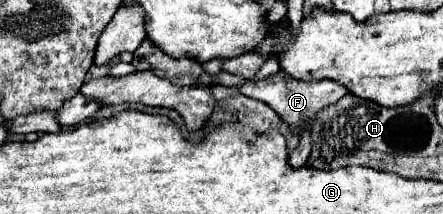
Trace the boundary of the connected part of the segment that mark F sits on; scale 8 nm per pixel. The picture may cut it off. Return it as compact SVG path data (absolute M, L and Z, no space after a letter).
M278 71L278 73L262 79L262 81L246 81L246 83L242 83L242 85L238 85L238 91L240 91L242 95L250 97L250 99L268 103L268 105L280 115L280 119L282 119L286 125L290 125L290 127L294 127L294 129L298 127L298 133L300 133L299 144L298 147L296 147L296 151L290 155L290 157L296 157L296 159L290 159L292 167L304 165L304 163L308 161L308 157L310 157L310 141L312 141L312 139L310 139L310 129L304 127L304 125L308 125L322 109L334 105L336 101L340 101L340 99L348 93L344 85L340 85L340 83L336 83L336 81L332 81L332 79L300 81L300 79L290 77L290 75L284 73L284 71Z

